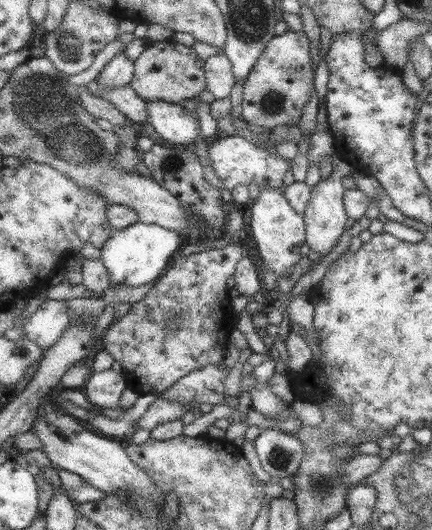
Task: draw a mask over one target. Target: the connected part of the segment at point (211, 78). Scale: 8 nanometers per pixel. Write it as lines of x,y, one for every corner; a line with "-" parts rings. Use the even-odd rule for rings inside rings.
218,51
204,60
203,67
206,90
213,95
214,99
228,97
230,89
235,84
228,57

